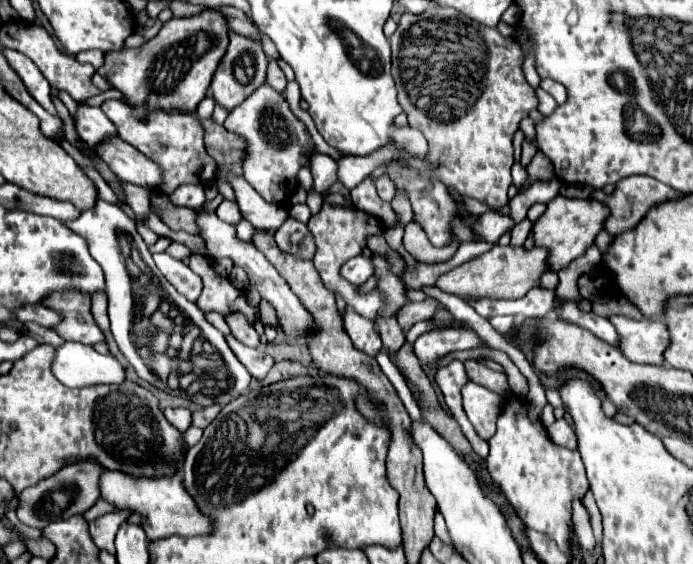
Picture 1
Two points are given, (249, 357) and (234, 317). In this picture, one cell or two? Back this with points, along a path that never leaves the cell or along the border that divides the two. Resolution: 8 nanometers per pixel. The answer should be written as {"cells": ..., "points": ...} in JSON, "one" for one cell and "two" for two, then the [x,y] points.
{"cells":"two","points":[[231,334],[237,340],[239,340],[239,342],[245,344],[245,346],[250,346],[253,348],[262,346]]}

